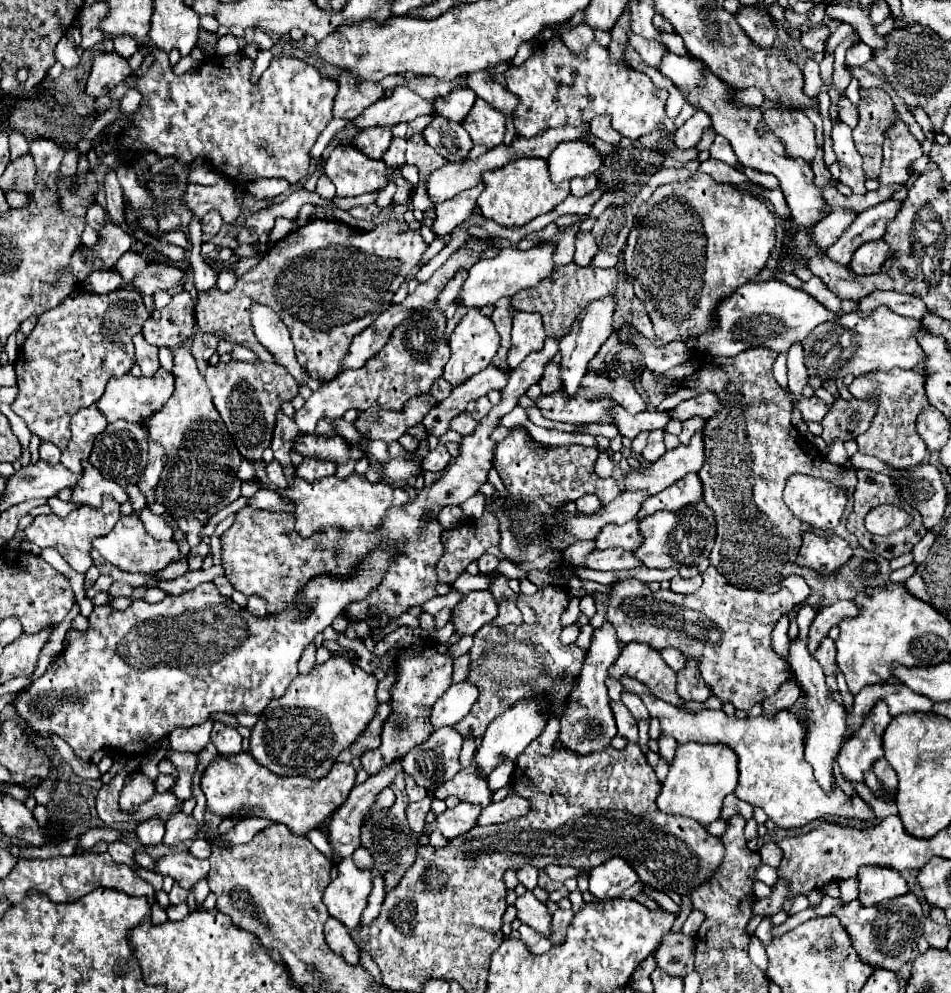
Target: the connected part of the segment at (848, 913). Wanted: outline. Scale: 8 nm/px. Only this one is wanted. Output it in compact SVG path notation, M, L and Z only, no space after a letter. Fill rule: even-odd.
M906 894L894 900L880 902L878 906L862 906L858 900L852 900L844 908L834 908L836 916L840 916L842 926L852 936L854 948L862 954L862 958L874 968L886 968L892 972L900 972L902 966L912 964L918 956L918 940L922 938L922 902L916 894Z

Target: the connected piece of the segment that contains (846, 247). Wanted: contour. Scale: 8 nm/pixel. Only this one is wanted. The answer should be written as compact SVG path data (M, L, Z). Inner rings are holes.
M888 200L860 212L852 226L838 238L838 242L828 248L828 256L832 258L832 262L846 266L860 244L880 240L886 232L886 222L896 216L898 208L900 208L898 200Z

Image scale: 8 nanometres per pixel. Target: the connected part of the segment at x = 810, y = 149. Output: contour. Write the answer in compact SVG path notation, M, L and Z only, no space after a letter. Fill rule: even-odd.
M764 110L764 118L762 124L768 132L772 132L774 136L782 138L782 144L786 146L786 152L790 156L798 156L804 158L808 164L811 164L817 153L817 143L815 126L809 118L800 110Z

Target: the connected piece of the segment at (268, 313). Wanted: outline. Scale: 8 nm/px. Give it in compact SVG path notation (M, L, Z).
M254 304L250 308L250 318L252 318L252 326L254 326L254 334L256 334L258 342L274 354L276 364L284 366L296 378L296 382L300 386L308 384L310 374L306 374L306 370L302 370L302 366L298 366L298 362L294 358L294 350L288 348L288 344L292 344L290 332L286 330L286 324L278 318L278 314L274 314L274 310L270 310L266 306Z

